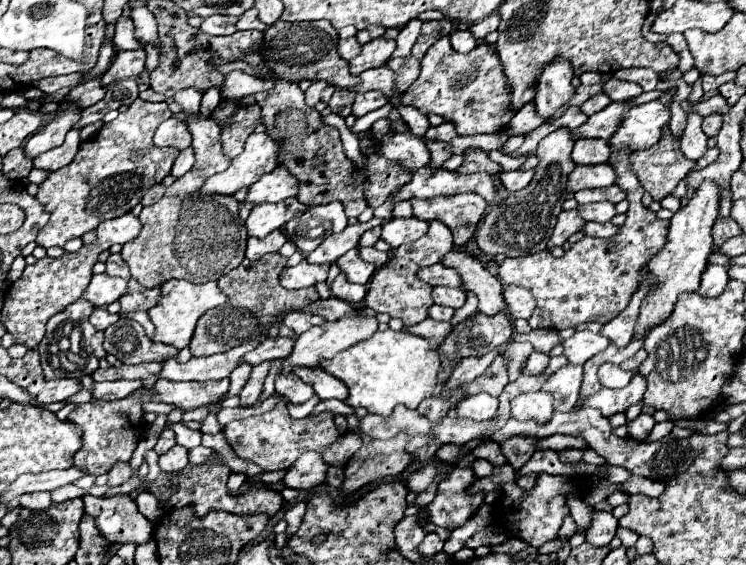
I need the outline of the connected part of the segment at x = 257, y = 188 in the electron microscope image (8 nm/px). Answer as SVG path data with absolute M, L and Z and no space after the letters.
M278 167L274 173L262 175L258 183L250 185L246 201L252 203L276 203L288 197L296 197L298 179L290 175L284 167Z

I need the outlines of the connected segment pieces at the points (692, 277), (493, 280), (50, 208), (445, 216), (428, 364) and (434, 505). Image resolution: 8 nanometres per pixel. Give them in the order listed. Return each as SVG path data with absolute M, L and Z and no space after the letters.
M704 181L700 189L690 197L688 205L670 219L668 243L648 263L648 273L654 279L656 289L642 301L640 315L634 327L634 339L642 339L648 329L664 323L672 315L674 305L682 293L696 293L700 289L700 275L708 265L706 259L712 253L714 245L710 229L718 219L718 195L718 185L714 185L712 181Z
M450 251L444 255L442 265L458 271L458 275L462 277L462 289L478 297L478 311L494 315L506 309L500 279L490 275L488 269L484 269L476 257L464 251Z
M136 99L112 123L106 123L96 135L80 143L76 159L66 167L50 173L40 183L36 199L50 213L50 221L40 229L36 243L44 249L64 247L66 241L94 231L104 219L120 217L132 211L144 193L160 183L172 169L178 149L154 147L152 137L156 127L170 119L172 111L166 103L146 103Z
M454 195L454 197L434 197L430 201L410 201L414 217L432 221L438 219L446 223L454 235L454 245L464 245L476 231L488 203L478 195Z
M388 329L374 333L374 337L364 343L336 353L332 359L322 361L320 367L348 387L346 405L354 409L366 407L368 413L386 417L400 403L408 409L416 409L432 395L436 387L436 373L440 369L440 357L436 351L428 349L428 341L422 337Z
M452 467L448 477L440 483L436 499L430 503L430 507L422 511L428 513L434 525L446 529L462 527L474 515L474 509L478 509L484 503L482 495L472 497L466 493L474 479L476 477L470 467Z

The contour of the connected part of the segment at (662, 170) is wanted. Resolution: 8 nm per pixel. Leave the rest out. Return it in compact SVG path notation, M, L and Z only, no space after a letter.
M668 127L662 129L662 137L656 145L630 155L630 167L634 175L654 201L668 197L680 179L694 169L694 165L694 161L682 155L680 141L670 133Z

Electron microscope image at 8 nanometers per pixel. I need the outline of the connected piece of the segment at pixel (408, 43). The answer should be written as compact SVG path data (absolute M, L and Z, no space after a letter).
M414 19L400 31L400 35L396 37L396 49L394 49L392 57L406 57L406 55L410 55L410 49L412 49L412 45L414 45L418 33L420 33L420 27L422 27L422 21Z

